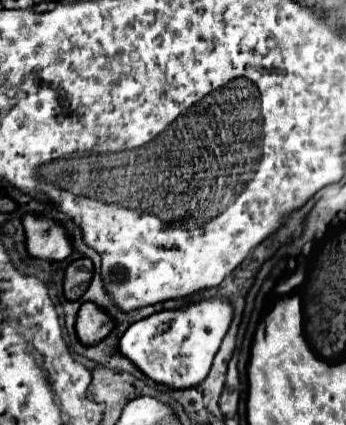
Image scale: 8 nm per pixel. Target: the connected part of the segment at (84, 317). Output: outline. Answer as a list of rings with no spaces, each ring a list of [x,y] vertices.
[[[82,303],[78,321],[76,321],[76,333],[84,345],[96,345],[104,337],[110,335],[114,329],[112,317],[96,303]]]

